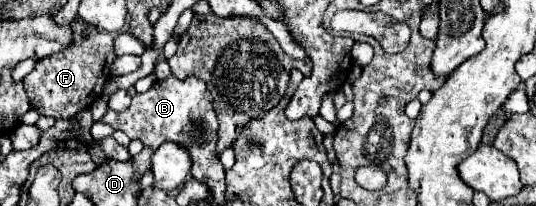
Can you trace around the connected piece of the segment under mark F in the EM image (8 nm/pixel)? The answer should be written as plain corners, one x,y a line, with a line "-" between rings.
76,18
70,28
74,36
72,44
58,54
42,58
24,78
32,108
36,108
42,116
72,118
82,106
92,104
102,94
102,86
110,76
110,66
114,62
112,36
100,32
96,26
90,26
82,18

